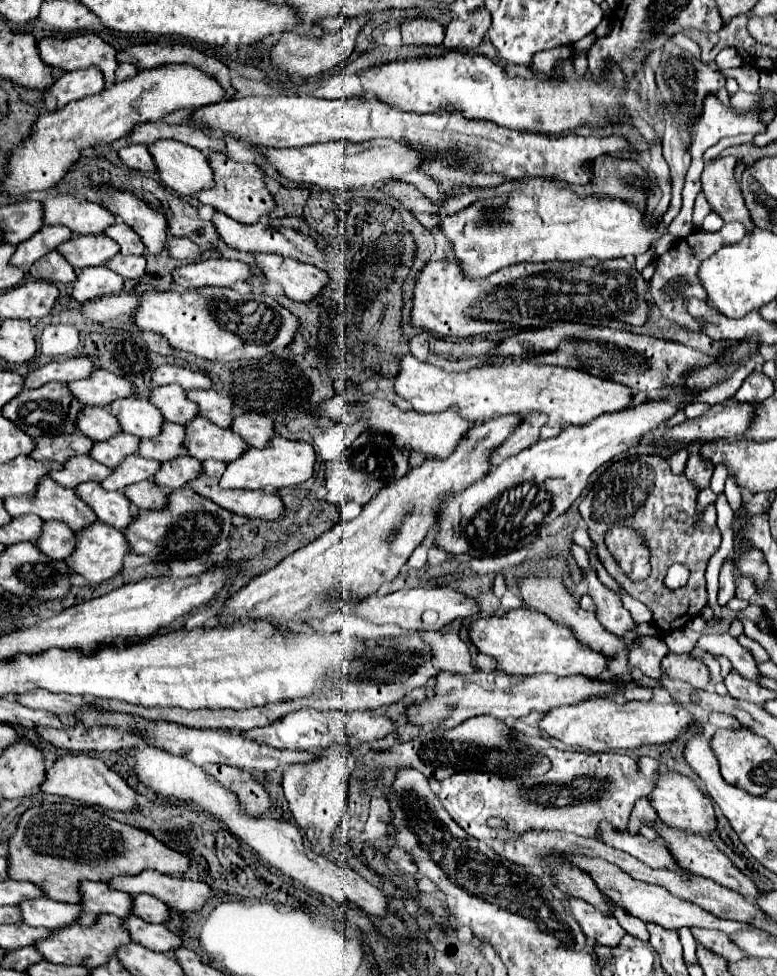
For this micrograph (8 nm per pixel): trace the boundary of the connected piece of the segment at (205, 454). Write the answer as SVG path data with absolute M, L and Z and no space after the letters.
M197 416L189 426L187 426L187 440L185 440L187 454L191 454L197 460L223 460L223 462L233 462L243 454L243 450L249 448L245 440L241 440L239 434L233 430L215 426L203 416Z

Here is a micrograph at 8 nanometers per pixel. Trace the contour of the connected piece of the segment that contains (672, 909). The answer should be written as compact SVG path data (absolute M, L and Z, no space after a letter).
M569 854L565 856L571 864L575 864L577 868L581 868L583 872L587 872L593 882L599 886L601 892L609 894L609 898L613 898L613 902L617 902L621 908L625 908L631 916L643 920L643 922L653 922L653 924L659 924L667 930L679 930L683 926L699 926L699 928L713 928L713 930L723 930L727 934L733 934L741 928L745 928L747 924L743 922L735 922L735 920L723 920L723 918L717 918L713 916L711 912L687 902L687 900L681 900L679 896L673 896L671 892L667 892L665 888L661 886L655 886L655 884L647 884L647 882L639 882L635 878L631 878L625 870L621 870L619 866L603 860L603 858L597 858L597 856L585 856L585 854Z

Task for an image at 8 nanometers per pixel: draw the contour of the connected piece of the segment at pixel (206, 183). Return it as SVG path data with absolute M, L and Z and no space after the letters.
M169 138L153 142L147 150L163 184L175 192L195 196L195 192L213 186L213 172L203 152Z

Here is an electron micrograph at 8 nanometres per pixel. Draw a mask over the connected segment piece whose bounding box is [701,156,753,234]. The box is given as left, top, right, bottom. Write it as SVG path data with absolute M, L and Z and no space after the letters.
M715 158L709 164L705 164L703 176L701 176L701 186L703 194L715 214L723 218L723 222L741 222L751 234L753 230L753 220L749 218L749 210L743 202L739 184L735 180L735 158Z

